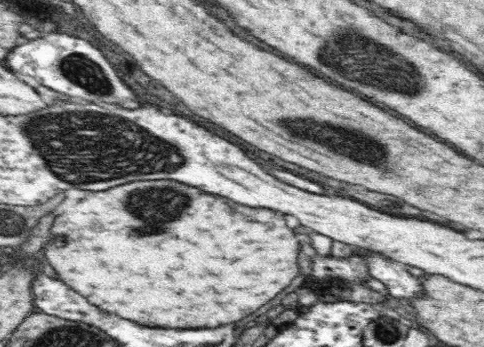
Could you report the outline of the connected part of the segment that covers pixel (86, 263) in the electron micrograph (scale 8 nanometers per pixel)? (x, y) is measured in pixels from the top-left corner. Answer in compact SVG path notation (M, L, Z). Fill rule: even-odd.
M137 180L133 184L121 184L120 187L107 190L90 190L89 194L76 204L55 206L54 216L55 221L43 252L45 259L57 272L59 280L74 292L79 292L79 295L91 304L99 306L101 310L107 310L111 314L117 314L121 318L151 328L217 328L221 324L237 322L253 314L269 300L273 300L299 274L299 266L297 266L299 242L295 232L285 226L285 218L281 212L247 212L247 208L229 204L229 200L221 200L221 196L205 196L205 192L197 192L197 188L185 188L185 184L169 184L169 180L151 180L151 182Z

